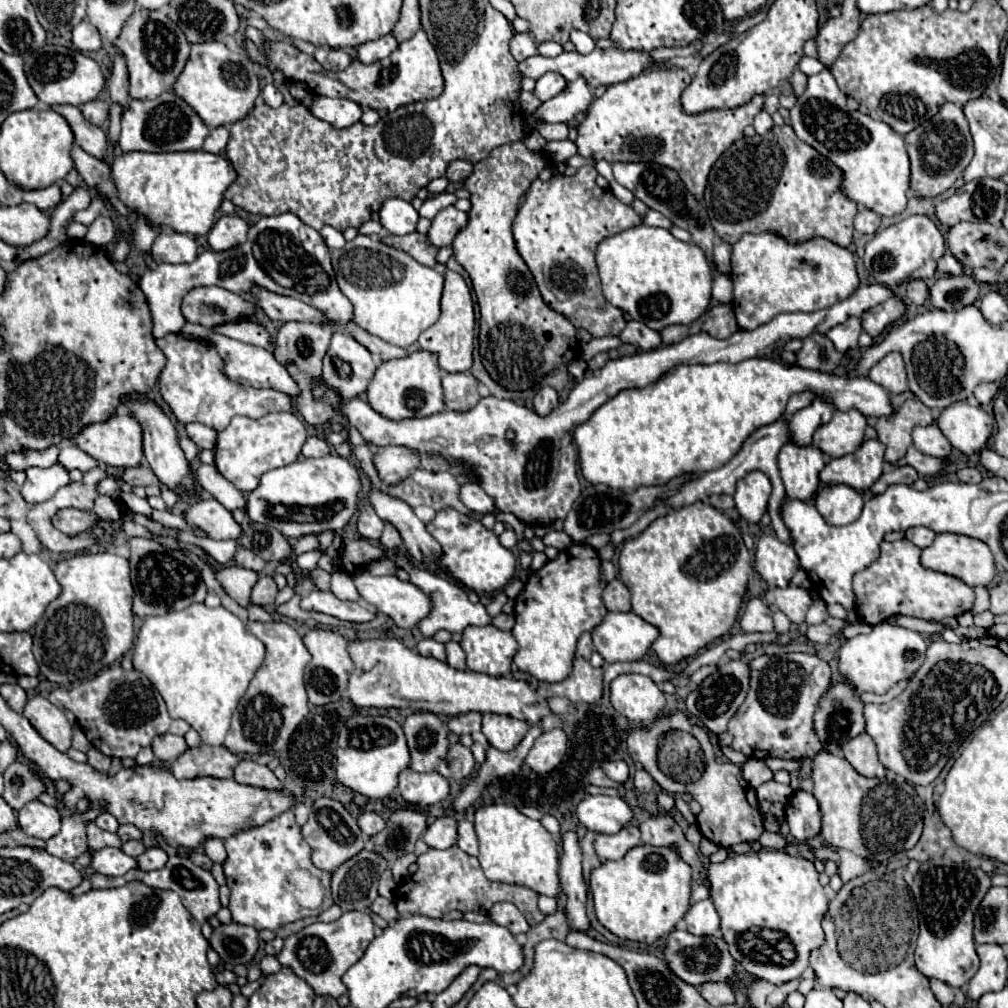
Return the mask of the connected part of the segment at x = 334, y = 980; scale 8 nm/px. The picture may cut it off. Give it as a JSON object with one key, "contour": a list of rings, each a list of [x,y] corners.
{"contour":[[[345,912],[339,920],[323,924],[323,922],[315,922],[307,928],[303,928],[301,932],[285,938],[285,946],[283,950],[277,954],[277,960],[281,962],[281,966],[289,966],[295,970],[295,974],[299,974],[319,996],[331,996],[331,998],[339,998],[341,994],[347,994],[347,986],[341,982],[341,976],[363,956],[365,948],[369,946],[369,942],[375,938],[375,924],[371,920],[369,914],[365,912]]]}

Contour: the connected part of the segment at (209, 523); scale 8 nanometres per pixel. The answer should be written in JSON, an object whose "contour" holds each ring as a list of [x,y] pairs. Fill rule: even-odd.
{"contour":[[[199,500],[183,516],[189,524],[203,528],[213,540],[237,540],[243,532],[233,514],[217,500]]]}

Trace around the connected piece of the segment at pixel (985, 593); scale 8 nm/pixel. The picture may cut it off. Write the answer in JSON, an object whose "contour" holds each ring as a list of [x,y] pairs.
{"contour":[[[977,586],[975,588],[975,604],[973,604],[971,612],[973,614],[979,614],[979,612],[985,612],[987,608],[989,608],[989,590]]]}

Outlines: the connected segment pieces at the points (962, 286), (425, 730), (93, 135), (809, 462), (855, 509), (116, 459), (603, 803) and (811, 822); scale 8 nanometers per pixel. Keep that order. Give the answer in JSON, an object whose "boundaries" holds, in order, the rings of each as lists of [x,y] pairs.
{"boundaries":[[[[947,276],[935,282],[931,288],[931,304],[937,310],[961,310],[963,306],[975,304],[979,284],[973,276]]],[[[419,712],[407,716],[403,730],[411,752],[411,768],[415,772],[435,770],[449,748],[449,730],[445,722],[431,712]]],[[[51,106],[51,110],[55,110],[57,114],[61,114],[67,120],[67,124],[73,130],[77,146],[81,146],[91,156],[105,160],[105,156],[107,156],[107,136],[99,126],[87,122],[77,106]]],[[[791,442],[779,452],[779,472],[785,484],[787,498],[811,500],[819,488],[819,472],[825,466],[825,456],[815,446],[799,448]]],[[[823,486],[815,496],[815,508],[831,526],[845,526],[861,516],[863,496],[849,486]]],[[[117,412],[107,422],[87,426],[75,436],[75,442],[77,442],[77,448],[81,448],[83,452],[87,452],[89,456],[93,456],[95,460],[107,466],[127,468],[127,466],[143,464],[143,430],[141,430],[141,424],[129,412]]],[[[585,796],[577,806],[579,822],[601,834],[617,834],[633,816],[631,806],[619,796]]],[[[797,790],[785,806],[785,818],[797,842],[807,842],[821,832],[821,810],[811,792]]]]}

